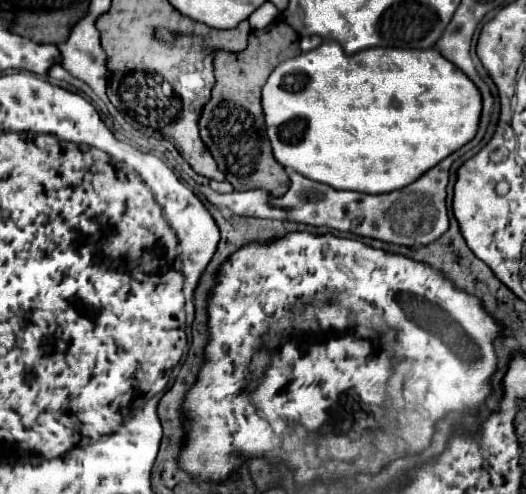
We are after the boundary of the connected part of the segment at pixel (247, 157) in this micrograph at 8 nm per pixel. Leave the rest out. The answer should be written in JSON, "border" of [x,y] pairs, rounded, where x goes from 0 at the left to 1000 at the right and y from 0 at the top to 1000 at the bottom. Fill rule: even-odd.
{"border":[[[527,40],[511,49],[504,61],[477,65],[473,73],[473,93],[470,101],[454,109],[435,109],[435,105],[416,105],[409,117],[409,158],[413,170],[405,178],[401,202],[390,211],[382,243],[378,243],[378,263],[382,263],[382,283],[405,312],[405,320],[416,332],[416,344],[432,356],[432,364],[447,377],[447,385],[477,385],[477,381],[496,381],[508,385],[515,397],[538,397],[549,385],[549,356],[542,340],[519,320],[515,291],[508,279],[508,259],[504,259],[504,231],[496,215],[496,178],[515,150],[515,142],[542,117],[561,117],[568,113],[568,69],[538,40]]]}

